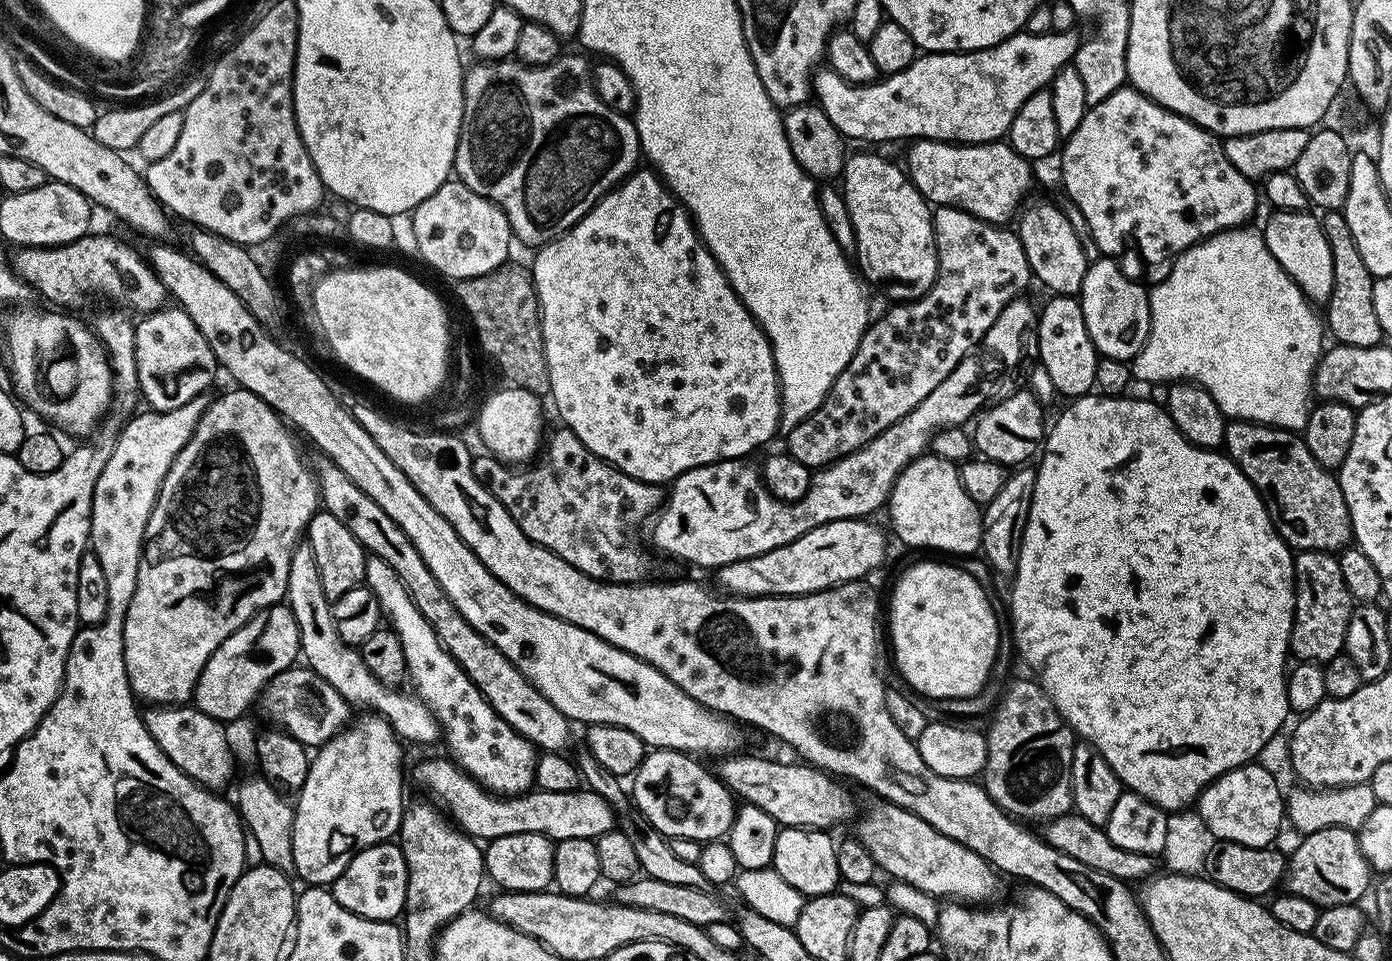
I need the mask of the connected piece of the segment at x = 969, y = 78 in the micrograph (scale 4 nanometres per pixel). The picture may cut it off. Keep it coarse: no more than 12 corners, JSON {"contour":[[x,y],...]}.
{"contour":[[1073,30],[920,54],[873,84],[824,66],[848,142],[1007,137],[1071,65]]}

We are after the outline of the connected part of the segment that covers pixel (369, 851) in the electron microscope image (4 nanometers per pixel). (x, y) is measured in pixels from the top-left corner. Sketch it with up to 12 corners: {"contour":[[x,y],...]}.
{"contour":[[399,843],[356,852],[330,885],[367,920],[403,913],[406,858]]}

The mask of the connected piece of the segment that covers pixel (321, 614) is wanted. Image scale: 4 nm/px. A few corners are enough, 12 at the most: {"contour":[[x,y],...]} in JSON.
{"contour":[[297,544],[286,603],[307,667],[401,741],[440,725],[415,694],[383,685],[340,637],[314,550]]}

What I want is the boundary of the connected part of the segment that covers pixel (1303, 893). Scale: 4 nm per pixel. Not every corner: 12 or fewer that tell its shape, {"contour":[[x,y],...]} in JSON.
{"contour":[[1353,829],[1309,832],[1282,884],[1321,908],[1356,904],[1374,873]]}

